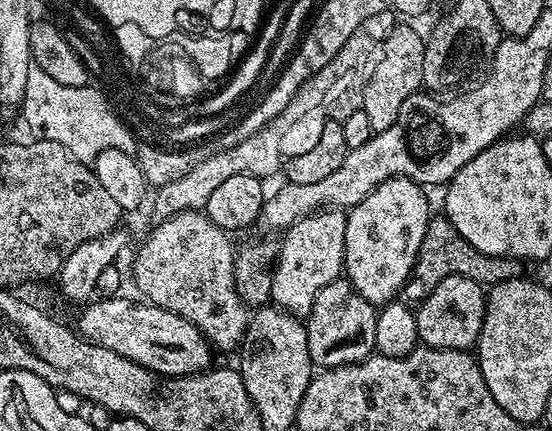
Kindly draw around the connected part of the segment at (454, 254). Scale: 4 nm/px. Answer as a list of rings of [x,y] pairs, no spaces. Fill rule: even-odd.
[[[432,216],[428,220],[426,236],[422,236],[422,248],[418,248],[412,274],[408,278],[408,283],[404,285],[402,298],[408,304],[419,303],[429,291],[451,274],[466,276],[485,288],[491,288],[499,282],[521,277],[520,266],[521,263],[515,258],[495,258],[486,252],[478,252],[478,248],[474,248],[470,240],[463,238],[447,218]]]

